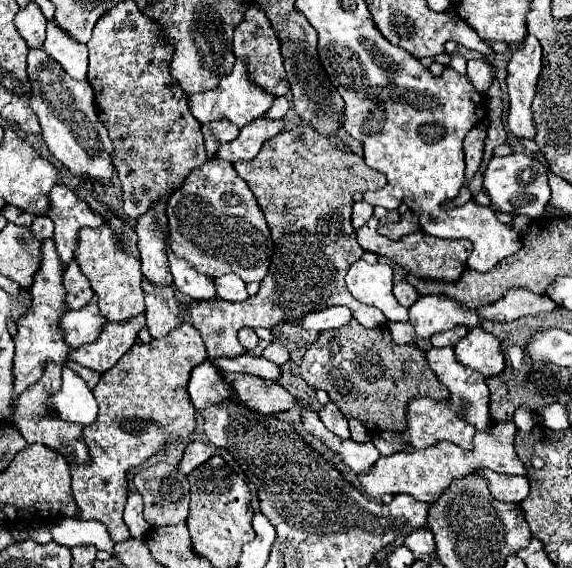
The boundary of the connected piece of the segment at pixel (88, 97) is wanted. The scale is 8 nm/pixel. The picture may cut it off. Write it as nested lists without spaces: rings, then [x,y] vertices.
[[[44,48],[28,52],[28,78],[32,82],[30,108],[38,116],[42,138],[52,156],[56,156],[72,174],[90,174],[102,184],[108,184],[114,170],[110,162],[112,142],[98,120],[92,86],[68,76],[56,60],[48,58]]]

